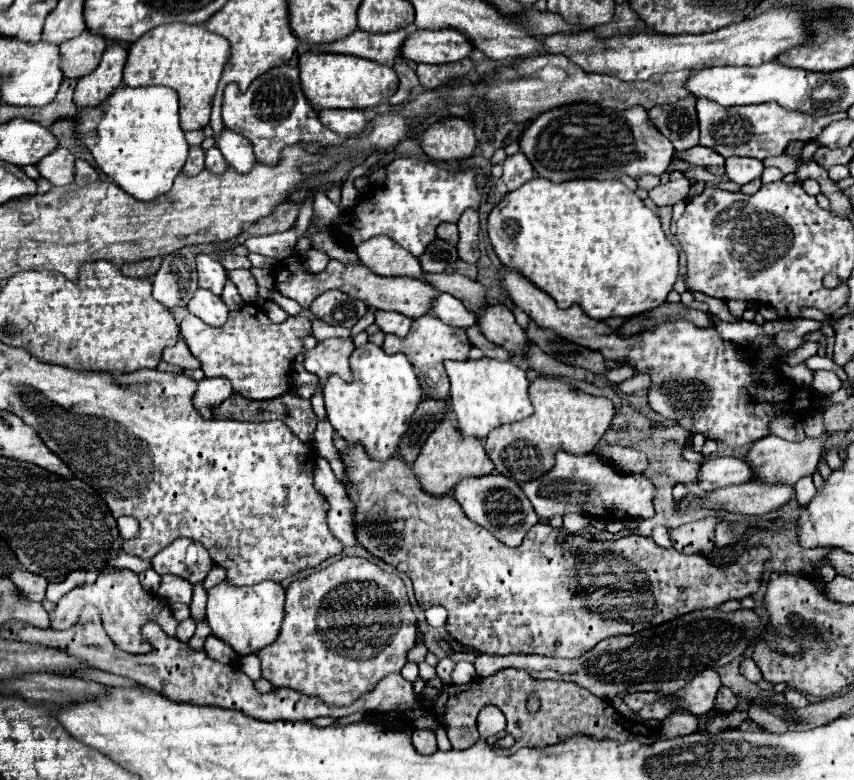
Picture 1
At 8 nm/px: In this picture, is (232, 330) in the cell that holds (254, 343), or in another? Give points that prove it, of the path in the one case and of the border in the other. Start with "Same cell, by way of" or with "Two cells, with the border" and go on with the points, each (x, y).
Same cell, by way of (252, 345), (243, 341)

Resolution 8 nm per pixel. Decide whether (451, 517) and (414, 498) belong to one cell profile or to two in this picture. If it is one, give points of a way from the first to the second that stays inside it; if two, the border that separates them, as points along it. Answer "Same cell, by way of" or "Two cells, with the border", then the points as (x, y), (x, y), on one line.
Same cell, by way of (435, 504)

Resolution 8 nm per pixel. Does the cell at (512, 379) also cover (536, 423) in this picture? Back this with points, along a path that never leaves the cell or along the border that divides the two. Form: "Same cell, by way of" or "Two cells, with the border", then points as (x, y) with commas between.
Two cells, with the border (483, 440), (489, 435), (491, 430), (505, 424), (524, 420), (534, 412), (534, 406), (528, 393), (531, 378)

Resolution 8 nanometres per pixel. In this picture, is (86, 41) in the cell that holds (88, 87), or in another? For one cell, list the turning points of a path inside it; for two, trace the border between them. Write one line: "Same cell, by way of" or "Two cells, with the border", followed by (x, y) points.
Two cells, with the border (78, 79), (81, 79), (97, 68), (103, 52), (108, 46), (108, 41)

